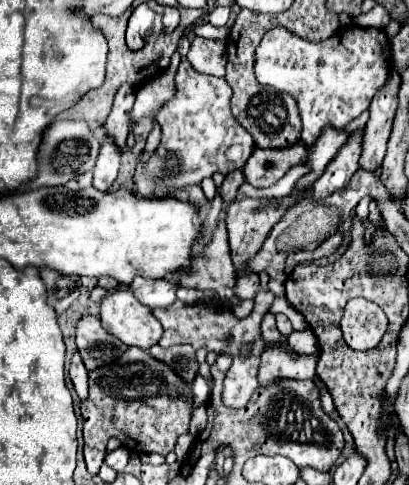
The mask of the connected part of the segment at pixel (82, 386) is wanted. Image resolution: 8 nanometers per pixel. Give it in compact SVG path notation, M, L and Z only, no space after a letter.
M80 353L72 355L70 361L70 379L74 383L74 389L78 393L78 397L84 401L88 397L88 371L80 359Z

